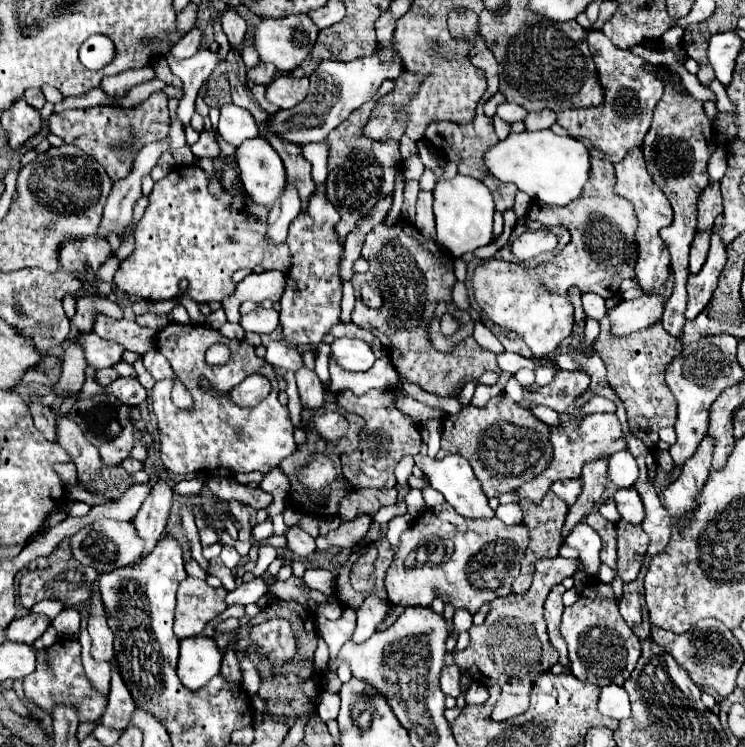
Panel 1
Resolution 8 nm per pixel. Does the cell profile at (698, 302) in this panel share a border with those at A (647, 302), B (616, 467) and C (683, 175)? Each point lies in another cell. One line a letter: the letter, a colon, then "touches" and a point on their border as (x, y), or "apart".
A: apart
B: apart
C: touches (686, 298)

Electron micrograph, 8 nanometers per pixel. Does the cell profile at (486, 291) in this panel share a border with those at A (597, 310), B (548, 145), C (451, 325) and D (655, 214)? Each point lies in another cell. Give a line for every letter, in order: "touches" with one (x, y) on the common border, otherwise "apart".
A: touches (596, 294)
B: touches (572, 199)
C: apart
D: touches (636, 216)

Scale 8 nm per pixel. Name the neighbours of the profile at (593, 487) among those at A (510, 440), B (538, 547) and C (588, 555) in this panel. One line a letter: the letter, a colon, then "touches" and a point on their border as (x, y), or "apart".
A: apart
B: touches (563, 524)
C: touches (573, 528)

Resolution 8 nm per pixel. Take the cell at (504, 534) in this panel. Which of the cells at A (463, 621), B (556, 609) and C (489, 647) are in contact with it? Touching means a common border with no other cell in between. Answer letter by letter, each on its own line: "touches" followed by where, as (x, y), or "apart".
A: touches (465, 610)
B: apart
C: touches (500, 597)

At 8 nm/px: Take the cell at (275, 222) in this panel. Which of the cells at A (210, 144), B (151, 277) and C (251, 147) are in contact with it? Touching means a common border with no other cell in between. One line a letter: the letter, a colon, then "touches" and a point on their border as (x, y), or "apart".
A: apart
B: touches (266, 231)
C: touches (279, 194)

